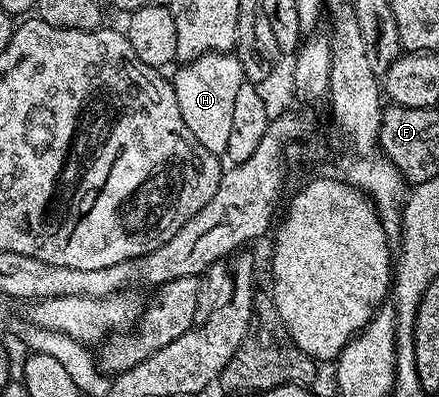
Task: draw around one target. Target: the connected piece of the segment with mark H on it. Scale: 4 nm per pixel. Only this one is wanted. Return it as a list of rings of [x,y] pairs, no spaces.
[[[234,53],[202,54],[191,62],[182,63],[173,77],[177,108],[185,120],[185,128],[209,152],[217,156],[226,155],[229,148],[229,131],[233,129],[233,100],[244,82],[243,69]]]

